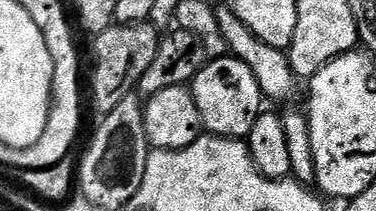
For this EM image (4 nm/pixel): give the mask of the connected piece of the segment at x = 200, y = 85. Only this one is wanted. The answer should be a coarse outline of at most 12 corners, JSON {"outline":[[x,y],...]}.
{"outline":[[238,58],[192,78],[202,127],[248,139],[263,113],[259,80]]}

